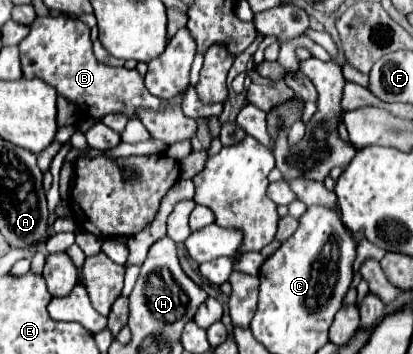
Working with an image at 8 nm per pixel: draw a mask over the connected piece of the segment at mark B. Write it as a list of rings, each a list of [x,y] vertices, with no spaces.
[[[44,16],[30,24],[30,34],[18,44],[24,78],[44,78],[58,96],[64,96],[78,108],[82,118],[102,120],[106,114],[124,114],[138,118],[138,110],[158,110],[160,100],[144,88],[138,70],[114,68],[100,64],[92,54],[90,28],[78,20],[64,16]]]

